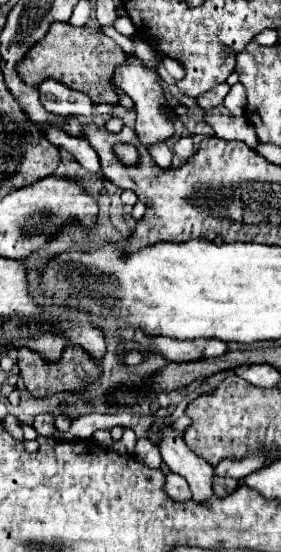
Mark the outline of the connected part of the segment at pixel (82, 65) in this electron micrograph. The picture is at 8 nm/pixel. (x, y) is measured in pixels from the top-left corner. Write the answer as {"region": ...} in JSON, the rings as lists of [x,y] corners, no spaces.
{"region":[[[52,23],[42,41],[38,41],[22,61],[18,61],[16,71],[26,85],[38,85],[42,79],[56,79],[62,85],[86,93],[94,103],[116,105],[118,97],[110,85],[110,77],[124,61],[124,51],[100,29],[74,27],[70,23]]]}

